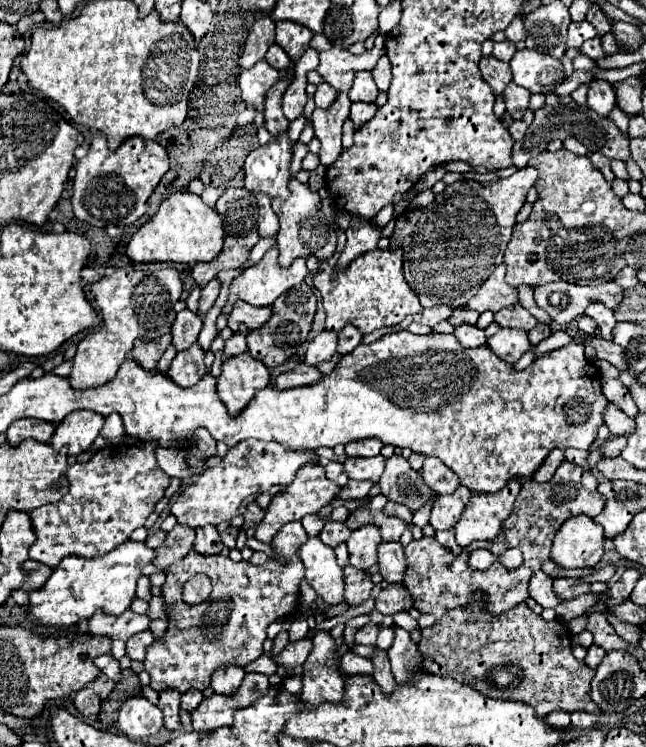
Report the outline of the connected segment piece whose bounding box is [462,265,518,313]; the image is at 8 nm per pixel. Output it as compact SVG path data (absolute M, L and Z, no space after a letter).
M498 265L490 275L490 279L462 309L474 309L478 313L484 313L484 311L496 313L502 307L510 307L516 303L518 303L518 289L504 281L504 265Z

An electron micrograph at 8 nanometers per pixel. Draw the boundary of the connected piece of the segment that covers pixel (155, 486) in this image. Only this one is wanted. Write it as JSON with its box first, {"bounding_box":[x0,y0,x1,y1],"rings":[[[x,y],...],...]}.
{"bounding_box":[30,441,170,569],"rings":[[[140,441],[136,445],[110,443],[90,461],[72,465],[66,471],[70,483],[68,495],[64,495],[60,503],[30,511],[32,529],[36,533],[30,559],[54,569],[68,555],[92,559],[128,541],[130,533],[144,525],[170,485],[170,477],[156,463],[156,447],[158,441]]]}

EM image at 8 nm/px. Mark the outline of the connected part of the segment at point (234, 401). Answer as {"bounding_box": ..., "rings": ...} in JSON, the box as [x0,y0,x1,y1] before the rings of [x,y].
{"bounding_box":[218,353,270,417],"rings":[[[250,353],[226,359],[222,375],[218,379],[218,397],[226,405],[228,413],[236,417],[256,395],[256,391],[268,387],[270,371],[260,361],[252,359]]]}

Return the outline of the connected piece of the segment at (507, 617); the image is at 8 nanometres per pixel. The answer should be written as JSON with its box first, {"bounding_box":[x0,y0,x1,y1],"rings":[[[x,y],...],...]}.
{"bounding_box":[418,597,600,717],"rings":[[[476,597],[476,605],[448,611],[432,627],[422,629],[418,649],[428,673],[452,677],[492,699],[524,701],[534,705],[540,717],[554,709],[600,713],[590,699],[590,671],[594,669],[572,655],[570,629],[558,619],[546,623],[526,605],[492,617],[480,609],[480,597]]]}

